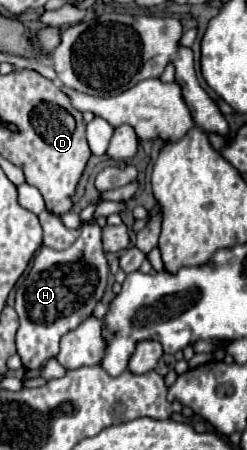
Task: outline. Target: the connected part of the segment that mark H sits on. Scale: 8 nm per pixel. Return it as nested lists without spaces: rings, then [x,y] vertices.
[[[102,201],[96,205],[92,221],[82,227],[82,235],[64,251],[40,247],[34,257],[32,269],[20,289],[16,291],[16,313],[20,317],[20,329],[16,335],[18,355],[24,369],[40,369],[50,357],[58,355],[58,343],[62,335],[76,329],[84,319],[92,315],[94,305],[102,299],[108,277],[108,263],[100,243],[100,229],[94,223],[100,215],[120,213],[124,203]]]

